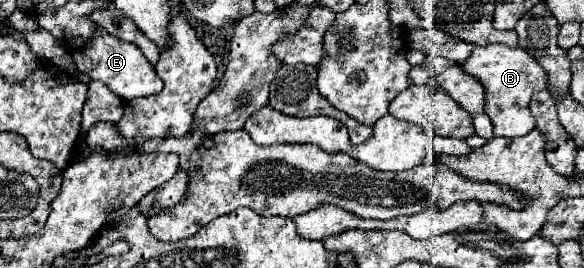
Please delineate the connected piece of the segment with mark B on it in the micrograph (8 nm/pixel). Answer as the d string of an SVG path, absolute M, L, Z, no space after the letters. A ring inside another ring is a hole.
M487 45L475 47L461 63L463 71L475 77L485 89L485 113L493 123L495 137L521 137L535 129L535 119L529 111L529 101L535 91L547 89L547 77L541 65L533 61L525 49L507 45Z

